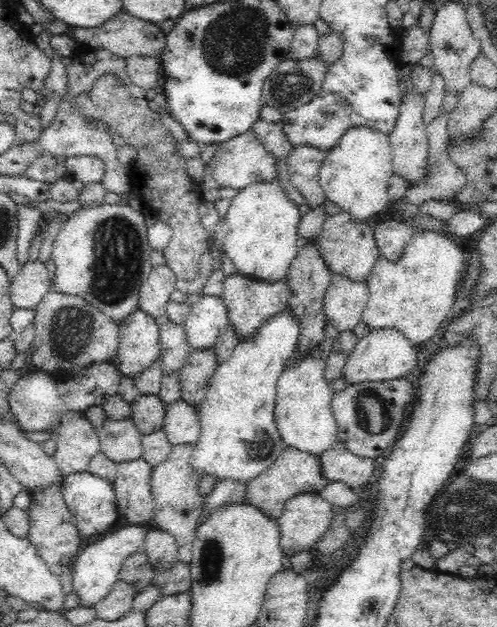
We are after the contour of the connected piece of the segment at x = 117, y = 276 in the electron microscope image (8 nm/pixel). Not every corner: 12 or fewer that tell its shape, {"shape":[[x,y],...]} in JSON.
{"shape":[[81,206],[53,289],[119,323],[152,270],[146,212]]}

